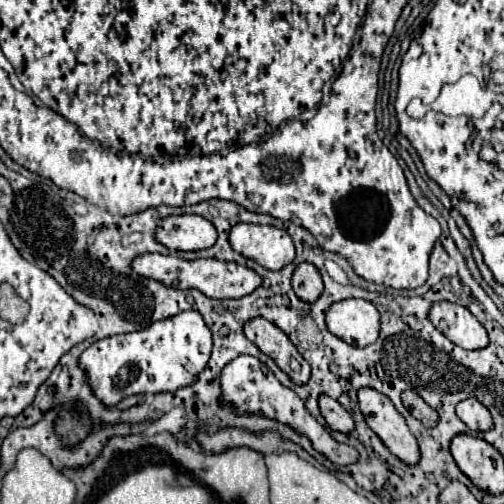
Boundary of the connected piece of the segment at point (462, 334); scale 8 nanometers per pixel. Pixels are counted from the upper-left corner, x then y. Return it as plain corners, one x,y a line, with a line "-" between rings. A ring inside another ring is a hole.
450,301
434,303
428,311
428,319
452,343
464,349
480,349
480,347
486,347
488,343
486,329
466,307
458,303
450,303

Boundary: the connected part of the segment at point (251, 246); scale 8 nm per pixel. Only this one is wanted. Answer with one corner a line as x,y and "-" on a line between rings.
238,223
230,229
230,245
236,253
242,253
272,271
292,263
296,255
292,237
272,225

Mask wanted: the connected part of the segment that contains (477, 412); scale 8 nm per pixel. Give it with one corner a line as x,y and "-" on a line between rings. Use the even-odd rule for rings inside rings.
468,397
456,405
456,415
474,431
488,431
492,427
490,411
476,399

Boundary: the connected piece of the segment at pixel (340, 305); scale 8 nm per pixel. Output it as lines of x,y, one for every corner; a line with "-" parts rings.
342,299
330,305
326,325
342,341
354,347
366,347
378,337
380,315
370,301

